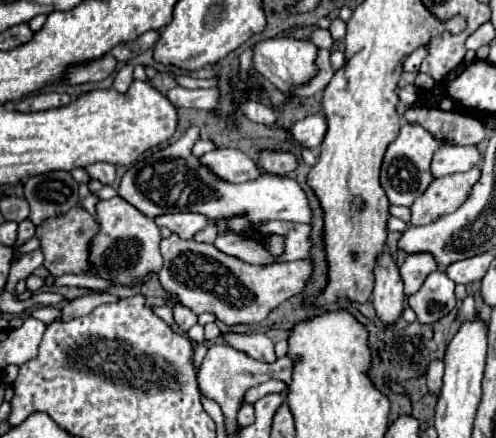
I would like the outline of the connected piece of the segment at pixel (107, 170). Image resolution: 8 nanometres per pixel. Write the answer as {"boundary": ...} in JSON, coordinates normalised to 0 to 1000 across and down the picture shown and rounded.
{"boundary":[[[185,372],[173,381],[181,409],[198,409],[210,422],[222,422],[234,404],[234,381],[226,372]]]}

